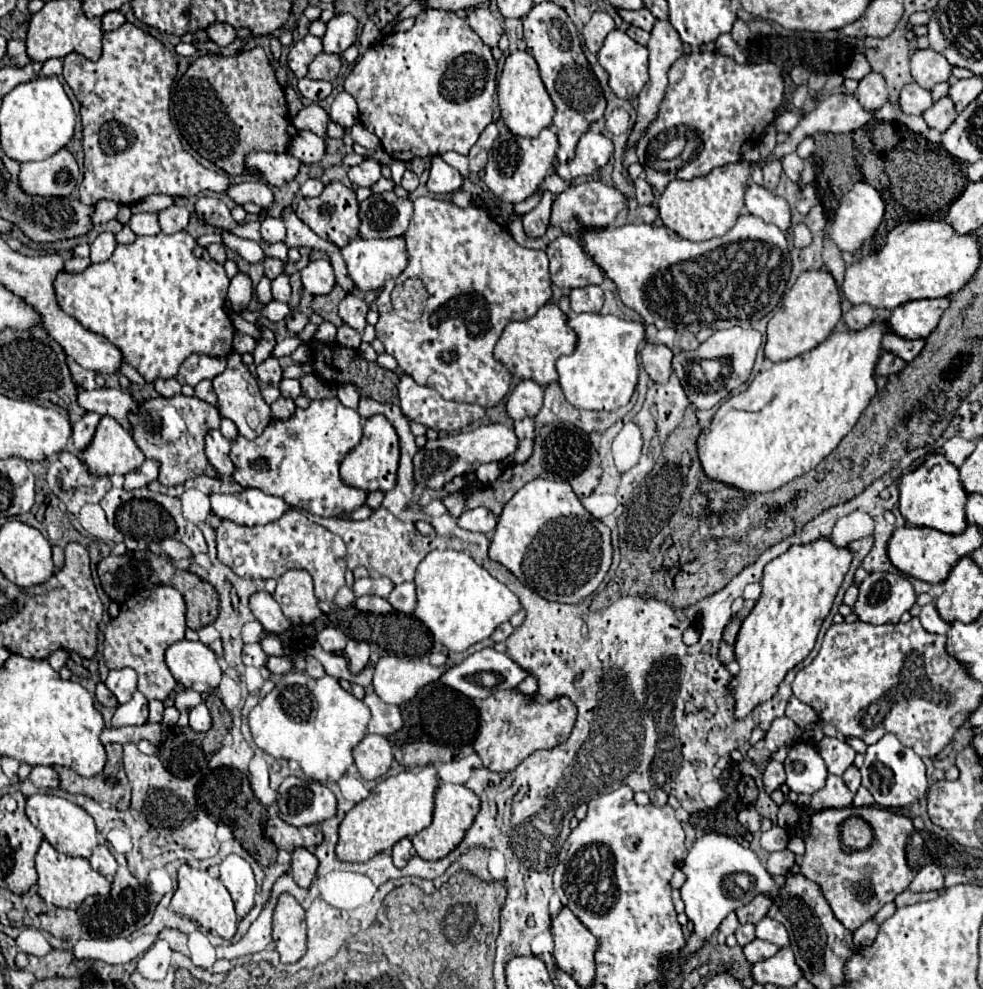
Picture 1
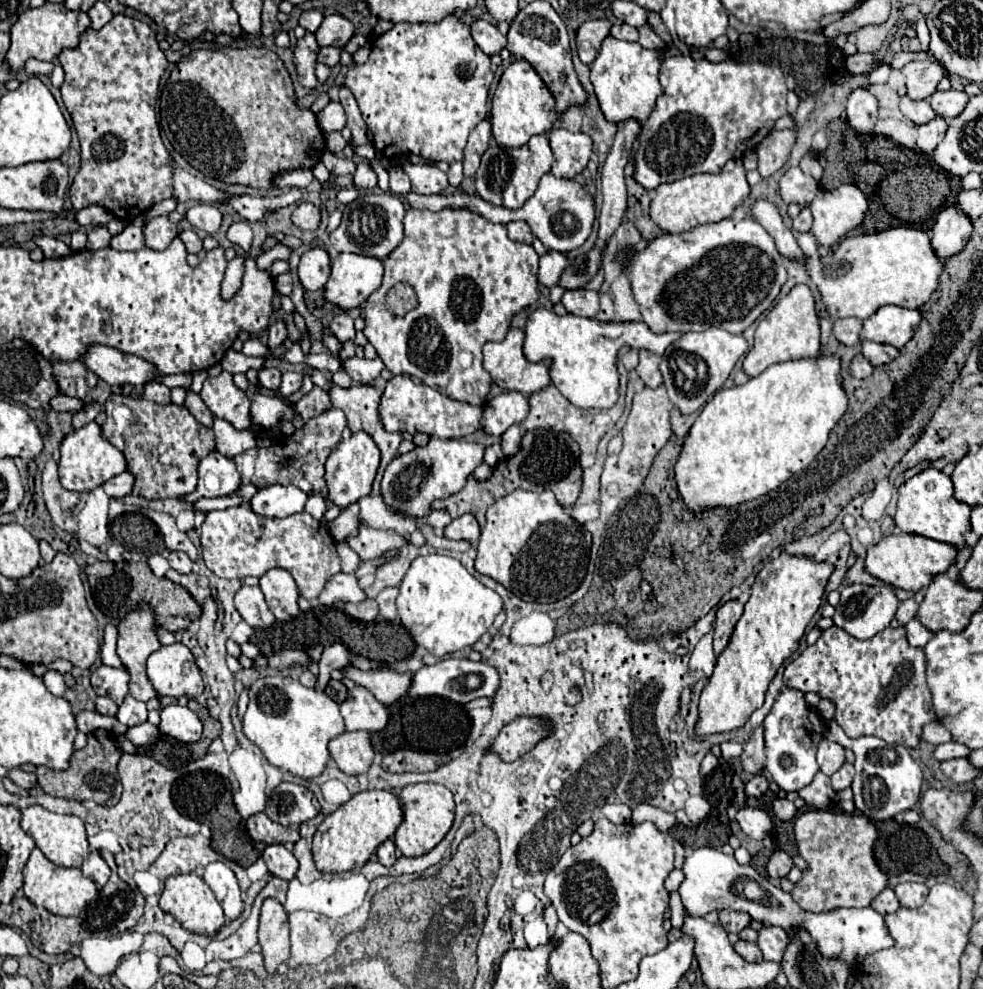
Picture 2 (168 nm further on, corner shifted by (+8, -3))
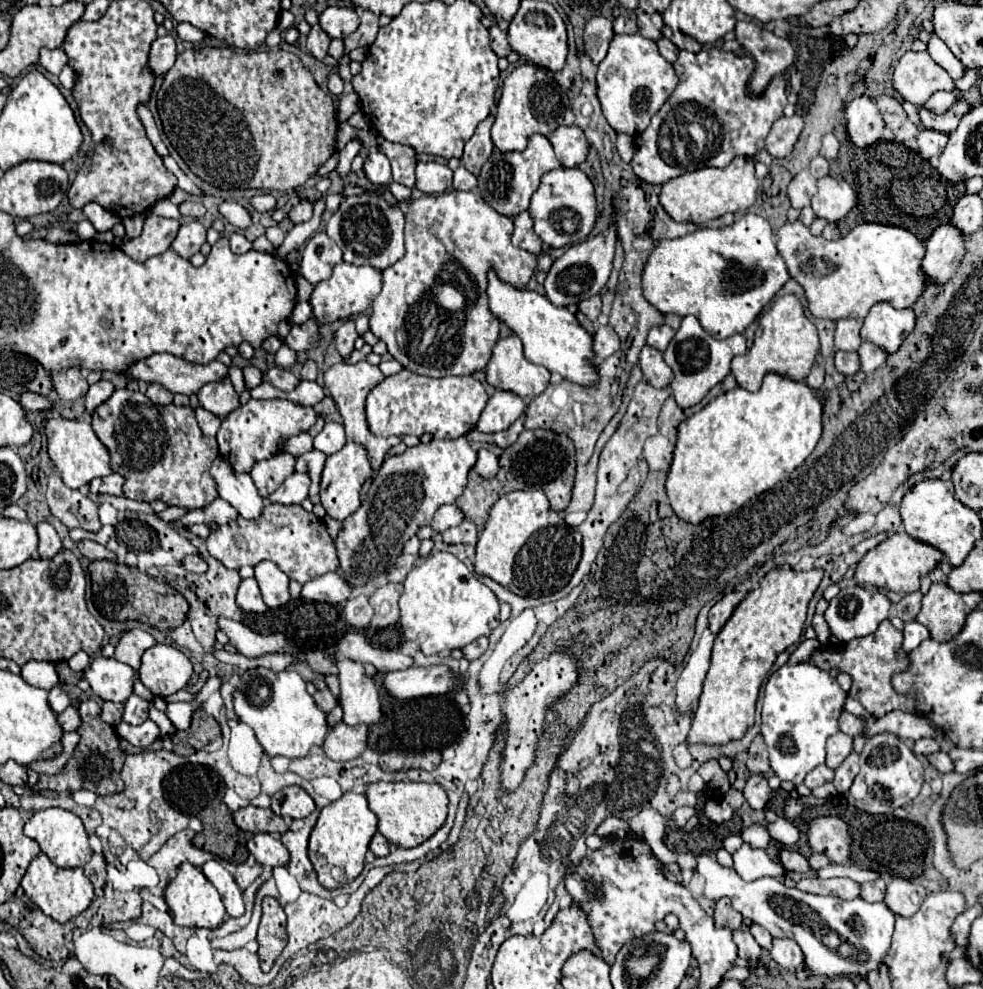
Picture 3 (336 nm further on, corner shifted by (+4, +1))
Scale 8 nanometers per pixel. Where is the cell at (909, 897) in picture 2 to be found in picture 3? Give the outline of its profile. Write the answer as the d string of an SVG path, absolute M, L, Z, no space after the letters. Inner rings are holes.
M895 877L887 885L885 903L893 913L903 915L903 917L911 917L919 911L925 897L927 897L927 891L923 885L913 883L909 879L903 879L903 877Z

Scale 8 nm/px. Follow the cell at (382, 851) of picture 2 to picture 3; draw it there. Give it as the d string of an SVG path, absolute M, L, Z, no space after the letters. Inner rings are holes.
M375 833L375 837L371 839L369 849L373 851L375 857L387 857L389 855L389 841L381 833Z

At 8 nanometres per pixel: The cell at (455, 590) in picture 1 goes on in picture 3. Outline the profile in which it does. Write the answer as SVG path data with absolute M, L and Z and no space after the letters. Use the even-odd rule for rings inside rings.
M451 553L429 555L421 565L411 569L399 607L405 639L417 641L427 655L461 649L481 635L491 635L499 625L499 601L495 593Z

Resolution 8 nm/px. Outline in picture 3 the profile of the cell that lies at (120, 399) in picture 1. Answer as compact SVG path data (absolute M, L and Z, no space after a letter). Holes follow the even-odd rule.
M23 393L19 403L21 403L23 409L27 409L27 411L49 411L49 409L55 407L53 401L49 401L49 399L43 397L43 395L37 395L37 393Z

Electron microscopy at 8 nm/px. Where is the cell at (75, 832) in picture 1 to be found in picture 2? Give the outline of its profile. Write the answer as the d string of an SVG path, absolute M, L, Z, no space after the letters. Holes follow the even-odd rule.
M31 805L23 811L21 827L29 837L33 837L43 855L57 867L79 867L89 853L85 823L75 815L57 815L43 809L41 805Z

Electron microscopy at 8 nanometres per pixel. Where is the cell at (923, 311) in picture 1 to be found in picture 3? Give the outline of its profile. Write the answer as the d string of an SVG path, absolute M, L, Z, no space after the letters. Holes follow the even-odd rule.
M877 303L871 307L869 315L863 321L861 339L883 347L887 353L893 353L901 347L913 327L913 309L895 309L889 303Z

